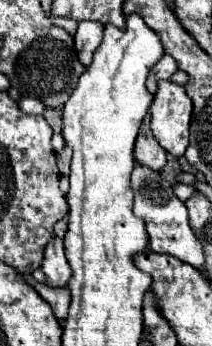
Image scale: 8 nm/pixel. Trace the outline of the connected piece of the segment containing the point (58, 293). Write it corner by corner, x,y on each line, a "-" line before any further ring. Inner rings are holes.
22,273
22,277
28,285
32,285
50,303
50,307
58,319
68,317
68,307
70,307
70,291
68,288
49,288
44,283
37,282
30,273

